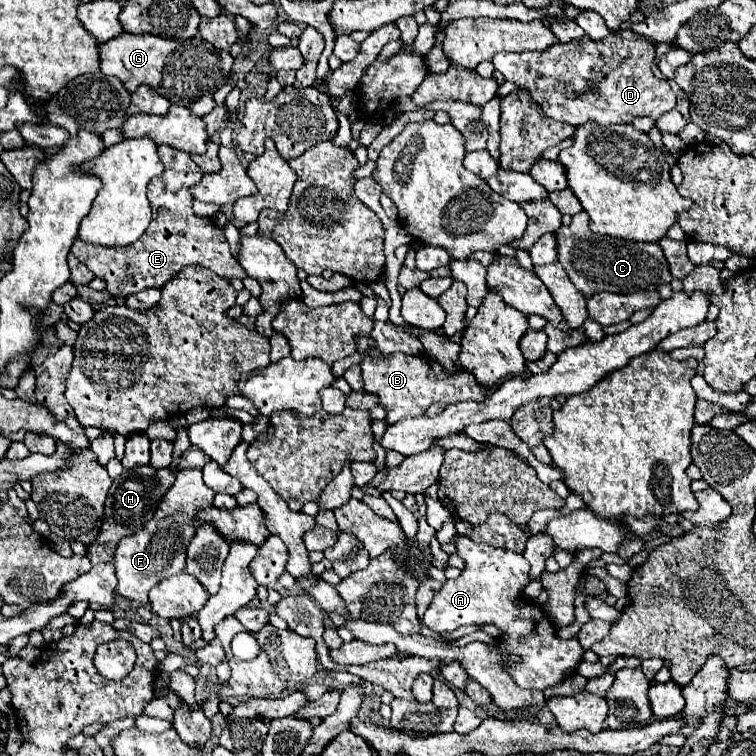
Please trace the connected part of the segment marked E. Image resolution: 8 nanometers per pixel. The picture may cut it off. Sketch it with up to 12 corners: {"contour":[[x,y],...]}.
{"contour":[[159,147],[153,219],[127,247],[71,253],[113,297],[161,289],[185,265],[245,279],[223,231],[193,213],[201,169]]}

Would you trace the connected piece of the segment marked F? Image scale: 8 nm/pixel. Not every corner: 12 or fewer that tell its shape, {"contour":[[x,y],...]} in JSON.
{"contour":[[181,469],[153,519],[115,551],[117,593],[147,593],[185,571],[197,511],[215,493]]}

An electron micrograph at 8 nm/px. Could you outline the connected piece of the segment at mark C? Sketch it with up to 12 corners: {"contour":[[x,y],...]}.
{"contour":[[585,211],[555,231],[571,283],[635,293],[671,283],[657,243],[593,235]]}

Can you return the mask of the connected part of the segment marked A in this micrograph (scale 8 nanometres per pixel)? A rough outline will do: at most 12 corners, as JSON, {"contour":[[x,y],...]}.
{"contour":[[457,537],[467,567],[423,617],[493,623],[523,689],[555,687],[583,659],[521,597],[523,555]]}

